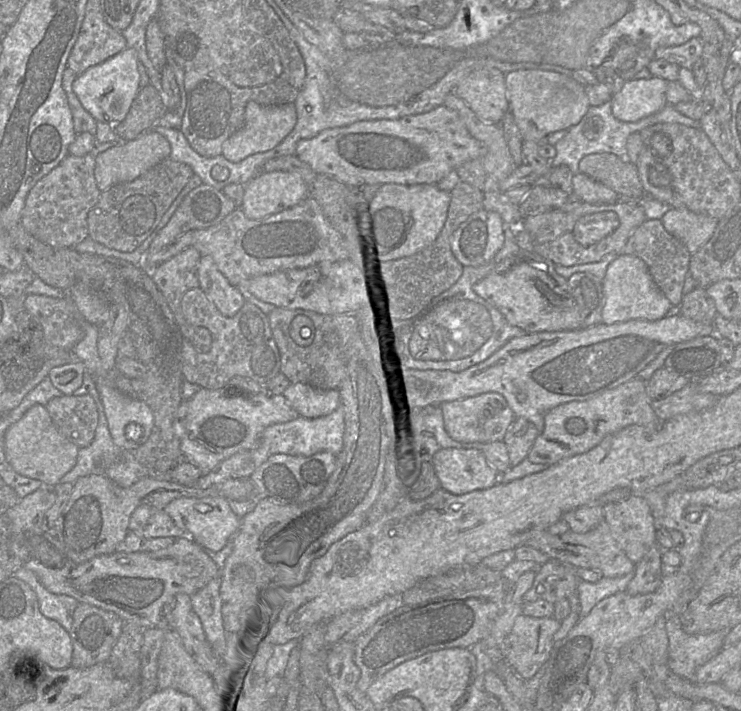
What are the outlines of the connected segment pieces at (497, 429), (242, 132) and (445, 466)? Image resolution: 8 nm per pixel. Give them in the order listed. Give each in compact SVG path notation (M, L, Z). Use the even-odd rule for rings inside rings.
M488 392L466 399L438 405L442 408L445 428L452 439L461 443L488 443L503 441L516 419L506 399L499 393Z
M249 101L245 107L244 124L225 140L222 145L222 155L227 160L238 163L253 154L269 151L284 140L296 121L297 112L294 103L264 106Z
M446 448L440 450L432 459L440 486L453 494L465 494L486 489L499 482L500 473L489 464L484 453L474 448Z

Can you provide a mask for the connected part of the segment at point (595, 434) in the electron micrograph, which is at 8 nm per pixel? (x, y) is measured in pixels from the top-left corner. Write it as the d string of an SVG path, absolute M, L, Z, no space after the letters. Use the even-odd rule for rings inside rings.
M634 378L597 397L564 403L547 411L544 415L544 429L536 438L527 458L532 463L551 466L588 452L606 436L627 426L658 427L662 421L652 410L645 386L645 381Z

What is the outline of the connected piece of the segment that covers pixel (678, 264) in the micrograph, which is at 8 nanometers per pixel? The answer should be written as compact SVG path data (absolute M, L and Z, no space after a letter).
M646 219L629 237L621 254L642 259L658 288L672 306L679 306L683 299L683 286L689 270L691 253L686 246L663 226L661 219Z

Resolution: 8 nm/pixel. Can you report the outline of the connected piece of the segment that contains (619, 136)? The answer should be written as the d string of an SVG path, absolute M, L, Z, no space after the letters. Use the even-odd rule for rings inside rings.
M611 100L599 105L589 107L584 117L574 126L568 130L558 130L549 133L543 140L555 145L556 154L550 161L550 170L560 165L566 165L570 168L573 174L579 172L580 160L588 154L592 153L612 153L617 155L623 161L630 161L626 148L627 137L636 132L640 132L646 127L658 123L678 123L688 127L700 128L700 122L688 118L678 112L675 105L666 105L660 111L642 118L636 122L623 122L616 119L612 112Z

